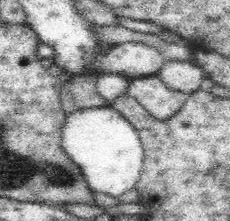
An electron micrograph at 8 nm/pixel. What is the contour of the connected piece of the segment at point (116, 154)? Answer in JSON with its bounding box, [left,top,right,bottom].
[60,107,144,197]

